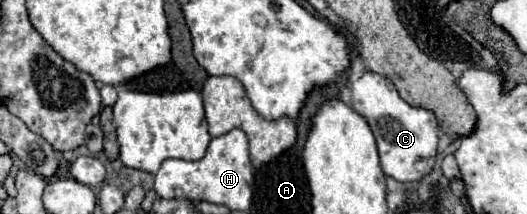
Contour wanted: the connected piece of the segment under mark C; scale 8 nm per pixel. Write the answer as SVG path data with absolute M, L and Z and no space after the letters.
M372 71L352 83L352 109L368 121L376 137L380 167L386 175L396 181L420 181L422 175L432 171L438 153L438 121L432 111L408 105L388 77Z

